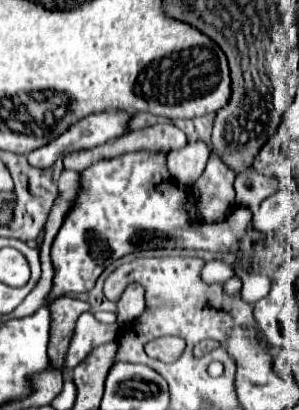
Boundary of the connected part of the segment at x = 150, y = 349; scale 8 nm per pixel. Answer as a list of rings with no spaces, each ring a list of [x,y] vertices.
[[[166,336],[166,338],[158,338],[146,344],[146,352],[152,358],[158,358],[162,362],[174,362],[180,358],[184,350],[184,340],[178,336]]]

